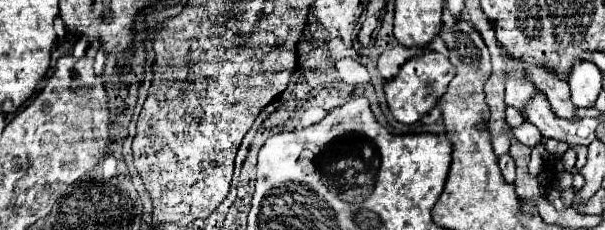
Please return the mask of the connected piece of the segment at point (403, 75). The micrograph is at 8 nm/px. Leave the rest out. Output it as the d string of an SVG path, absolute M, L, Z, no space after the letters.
M427 51L419 57L409 59L401 67L399 75L385 83L385 97L387 97L387 103L389 103L393 117L405 125L419 121L423 115L427 115L437 105L437 101L441 99L441 95L445 93L445 89L453 77L455 77L455 67L441 53Z

